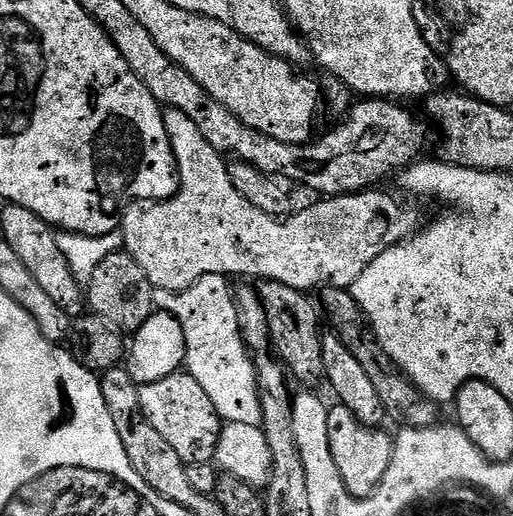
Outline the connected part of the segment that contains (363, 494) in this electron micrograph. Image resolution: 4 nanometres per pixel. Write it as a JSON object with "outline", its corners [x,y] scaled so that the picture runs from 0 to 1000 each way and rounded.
{"outline":[[[667,783],[643,789],[645,820],[641,853],[649,876],[649,899],[657,899],[657,915],[673,938],[673,946],[692,965],[717,965],[750,930],[750,915],[758,915],[758,891],[766,891],[770,860],[764,843],[752,841],[752,831],[708,826],[680,791]]]}

